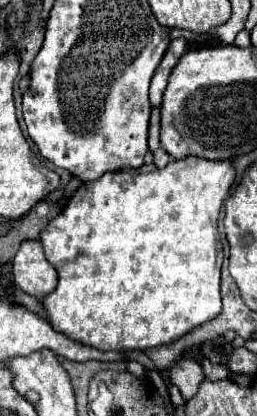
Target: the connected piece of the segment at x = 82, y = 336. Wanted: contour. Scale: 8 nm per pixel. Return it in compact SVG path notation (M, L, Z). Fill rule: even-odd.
M189 155L185 159L171 159L167 163L167 167L151 171L151 173L115 171L115 173L105 173L97 181L83 183L75 191L75 195L71 197L67 207L57 217L53 217L47 223L47 227L41 231L41 243L43 243L45 255L47 255L49 263L53 263L53 267L59 273L59 283L57 283L55 291L43 299L43 305L49 315L51 325L59 333L65 333L67 337L71 337L79 343L85 343L89 347L95 347L101 351L109 351L109 349L125 351L125 349L149 349L149 347L167 345L167 343L183 337L197 325L203 325L205 321L215 319L221 313L219 269L223 263L223 245L221 245L221 237L217 231L217 219L219 219L221 205L223 205L225 197L229 195L229 189L233 183L235 183L235 167L231 161L205 161L205 159L197 159L193 155Z

